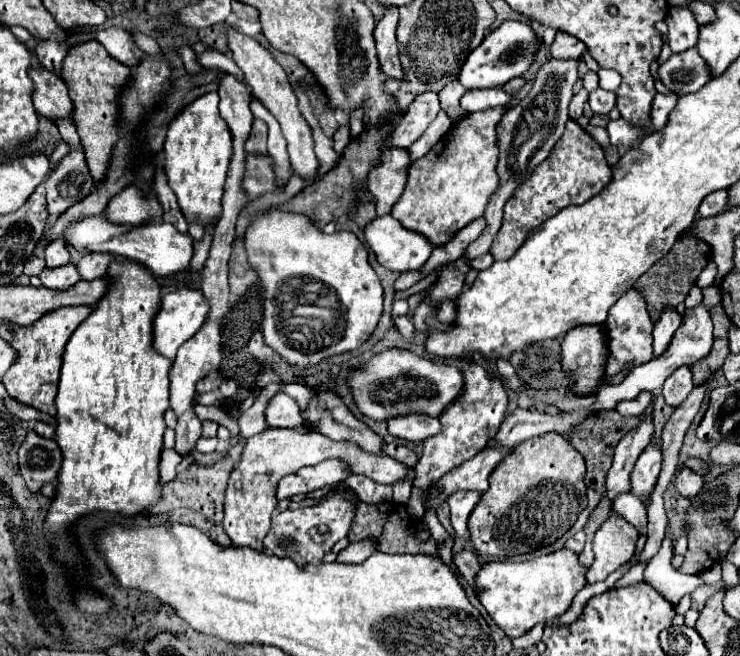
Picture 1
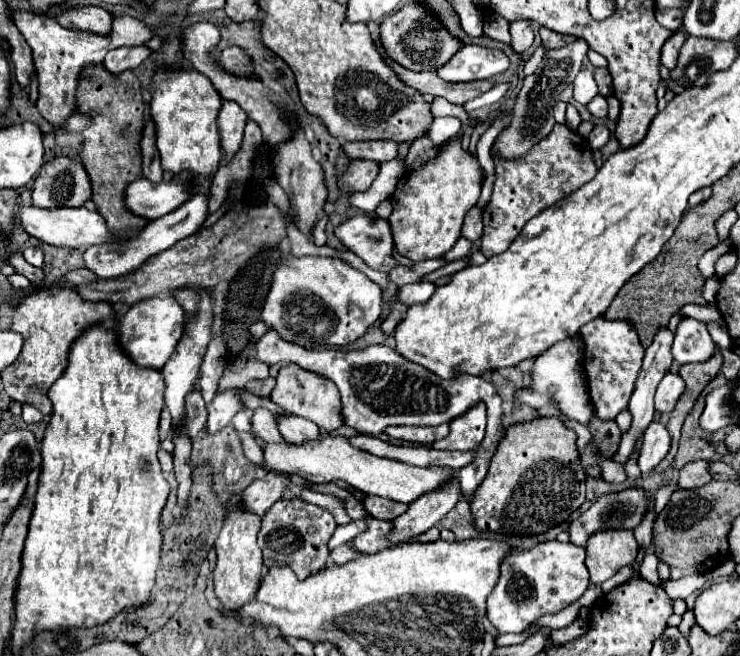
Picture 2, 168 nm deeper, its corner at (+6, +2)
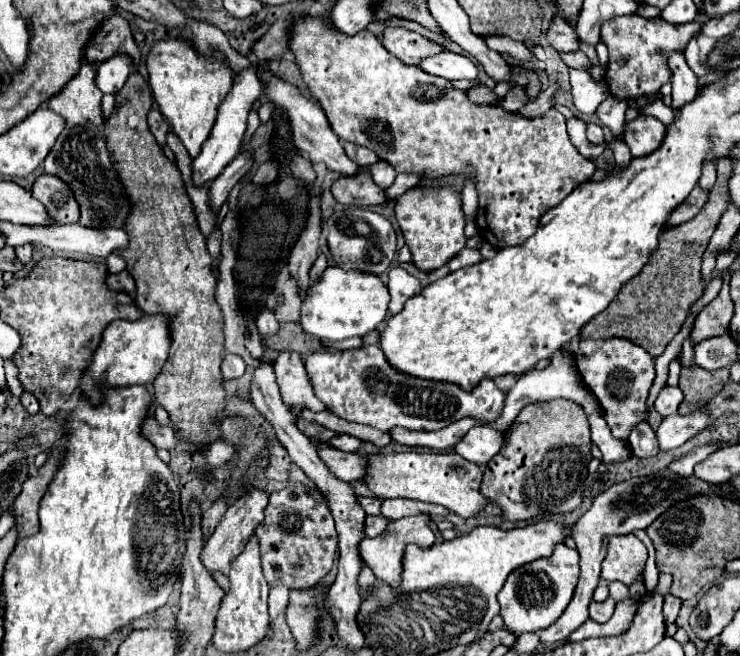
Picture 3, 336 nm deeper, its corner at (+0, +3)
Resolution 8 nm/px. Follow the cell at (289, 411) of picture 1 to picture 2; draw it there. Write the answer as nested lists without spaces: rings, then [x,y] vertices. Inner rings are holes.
[[[282,415],[278,417],[278,429],[286,443],[290,445],[302,445],[306,441],[314,441],[320,437],[320,429],[316,423],[306,421],[296,415]]]

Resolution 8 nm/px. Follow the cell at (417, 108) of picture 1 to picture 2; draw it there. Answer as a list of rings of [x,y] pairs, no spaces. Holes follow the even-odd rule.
[[[354,141],[342,143],[342,151],[348,159],[370,159],[376,163],[386,163],[396,157],[398,145],[392,141]]]

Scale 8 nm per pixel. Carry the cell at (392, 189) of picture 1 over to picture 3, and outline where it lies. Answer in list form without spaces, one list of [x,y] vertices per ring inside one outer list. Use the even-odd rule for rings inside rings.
[[[360,168],[360,174],[352,174],[352,178],[340,176],[332,186],[332,194],[340,204],[346,206],[370,206],[386,202],[386,194],[372,180],[370,168]]]

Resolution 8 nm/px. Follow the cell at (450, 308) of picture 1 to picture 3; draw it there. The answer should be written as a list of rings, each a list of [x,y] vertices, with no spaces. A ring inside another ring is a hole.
[[[398,266],[398,268],[392,268],[388,276],[390,276],[388,290],[390,290],[392,300],[390,300],[390,308],[388,308],[386,320],[388,320],[392,314],[398,314],[398,312],[404,308],[406,300],[412,298],[414,294],[418,294],[418,292],[422,290],[422,284],[420,284],[414,276],[410,276],[404,268],[400,268],[400,266]]]

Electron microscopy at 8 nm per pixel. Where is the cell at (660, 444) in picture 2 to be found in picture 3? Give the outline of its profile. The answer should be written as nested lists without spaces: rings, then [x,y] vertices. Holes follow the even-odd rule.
[[[704,412],[686,414],[686,416],[674,414],[670,418],[664,418],[656,430],[656,440],[660,444],[660,450],[666,452],[666,450],[674,450],[674,448],[682,446],[694,434],[704,430],[706,422],[708,422],[708,414],[704,414]]]

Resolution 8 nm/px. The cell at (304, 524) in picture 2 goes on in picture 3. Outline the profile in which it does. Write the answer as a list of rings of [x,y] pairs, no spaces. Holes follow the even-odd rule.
[[[296,484],[272,492],[264,514],[266,518],[254,534],[260,542],[262,568],[270,586],[284,584],[288,588],[310,588],[328,574],[336,558],[338,534],[328,502],[324,502],[324,496],[318,490]]]

